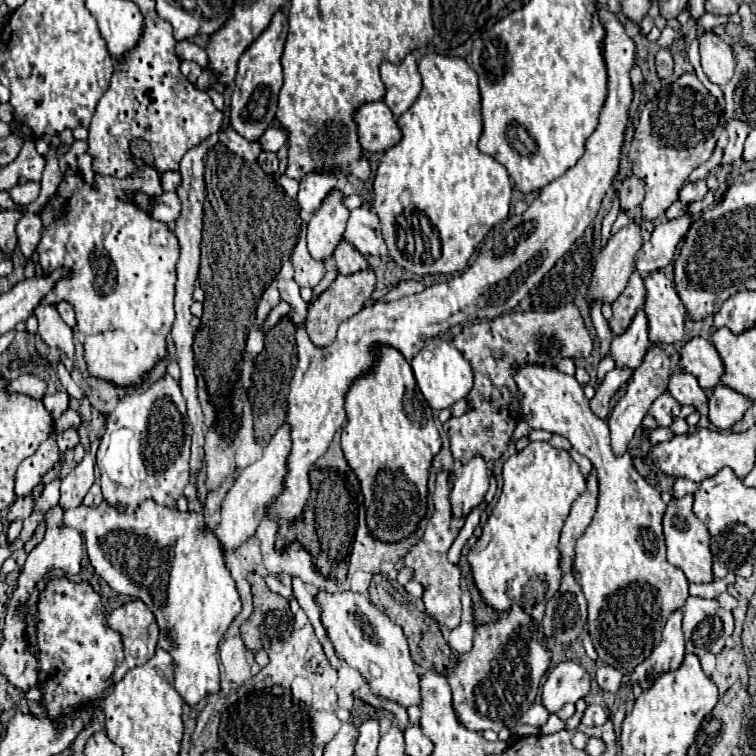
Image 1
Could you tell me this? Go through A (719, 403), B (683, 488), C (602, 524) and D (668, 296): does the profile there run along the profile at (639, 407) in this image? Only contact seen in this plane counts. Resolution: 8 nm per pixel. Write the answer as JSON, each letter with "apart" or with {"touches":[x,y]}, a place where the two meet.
{"A":"apart","B":"apart","C":{"touches":[610,441]},"D":{"touches":[658,345]}}

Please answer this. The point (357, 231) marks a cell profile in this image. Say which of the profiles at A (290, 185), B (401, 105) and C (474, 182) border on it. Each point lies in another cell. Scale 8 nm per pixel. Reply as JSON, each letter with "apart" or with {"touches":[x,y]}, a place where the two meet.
{"A":"apart","B":"apart","C":{"touches":[381,231]}}

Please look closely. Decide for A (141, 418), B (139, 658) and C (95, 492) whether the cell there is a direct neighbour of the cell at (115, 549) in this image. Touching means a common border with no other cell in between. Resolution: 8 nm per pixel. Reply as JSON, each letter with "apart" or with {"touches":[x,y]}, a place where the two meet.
{"A":{"touches":[137,505]},"B":{"touches":[152,615]},"C":{"touches":[93,507]}}

